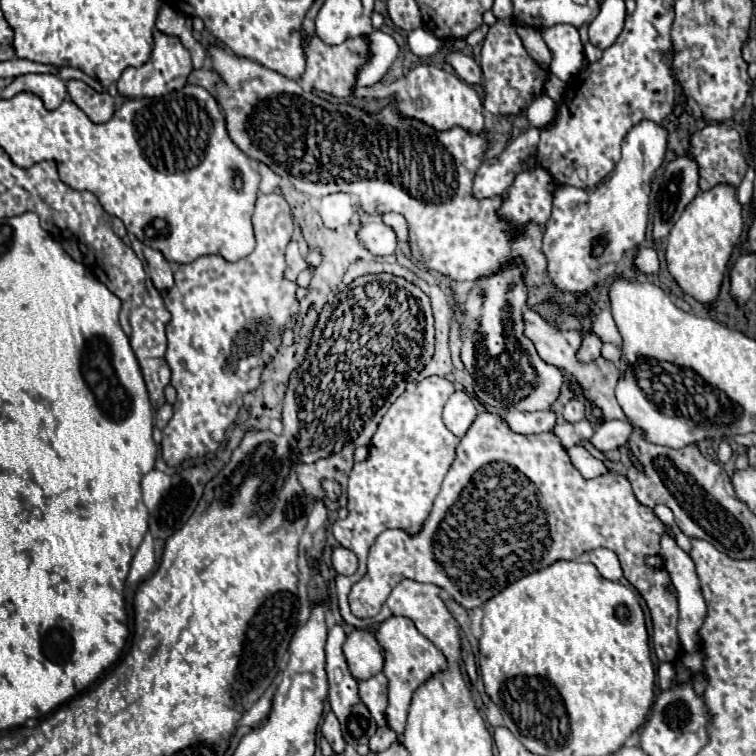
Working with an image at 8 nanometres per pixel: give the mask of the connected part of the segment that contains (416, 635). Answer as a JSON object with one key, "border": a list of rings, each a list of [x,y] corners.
{"border":[[[388,618],[386,622],[382,622],[382,626],[376,630],[376,638],[380,640],[380,646],[386,652],[386,662],[384,662],[384,674],[390,682],[390,692],[388,692],[388,708],[386,708],[386,720],[388,726],[398,734],[398,738],[402,738],[404,730],[406,730],[406,718],[408,718],[408,710],[410,710],[410,700],[414,696],[414,692],[428,682],[434,674],[438,674],[440,670],[448,668],[446,656],[426,638],[422,636],[414,622],[408,618]]]}

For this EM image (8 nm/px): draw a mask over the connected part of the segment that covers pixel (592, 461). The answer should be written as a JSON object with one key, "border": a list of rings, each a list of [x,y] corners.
{"border":[[[572,446],[568,450],[568,456],[572,460],[572,464],[576,466],[576,470],[584,476],[584,478],[598,478],[602,474],[608,472],[608,468],[604,466],[604,462],[600,462],[598,458],[594,458],[586,448],[582,446]]]}

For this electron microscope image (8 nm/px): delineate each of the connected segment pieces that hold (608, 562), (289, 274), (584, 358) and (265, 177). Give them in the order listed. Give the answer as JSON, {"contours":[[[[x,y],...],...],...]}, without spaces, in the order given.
{"contours":[[[[596,548],[596,550],[588,552],[588,560],[598,568],[598,572],[606,580],[620,580],[622,578],[622,568],[620,568],[618,556],[612,550]]],[[[290,242],[286,246],[286,272],[284,272],[284,278],[286,280],[296,280],[296,276],[306,268],[306,262],[298,250],[298,244],[296,242]]],[[[594,332],[584,334],[582,346],[580,346],[578,354],[576,354],[578,362],[580,362],[580,364],[588,364],[588,362],[596,360],[596,358],[600,356],[600,348],[602,348],[602,342],[600,342],[600,338],[598,338]]],[[[260,164],[258,170],[260,170],[260,176],[262,176],[260,192],[262,192],[262,194],[270,194],[270,192],[274,192],[274,190],[278,188],[278,184],[280,184],[280,176],[276,176],[276,174],[274,174],[268,166],[264,166],[264,164]]]]}

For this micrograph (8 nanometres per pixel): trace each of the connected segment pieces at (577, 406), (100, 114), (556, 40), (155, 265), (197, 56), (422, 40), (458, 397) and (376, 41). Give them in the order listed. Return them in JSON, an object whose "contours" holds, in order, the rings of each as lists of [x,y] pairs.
{"contours":[[[[572,398],[572,400],[564,406],[562,416],[564,416],[564,420],[568,420],[568,422],[572,422],[572,424],[574,424],[574,422],[580,422],[580,420],[584,420],[584,418],[586,418],[584,410],[586,410],[584,402],[580,402],[578,398]]],[[[68,80],[68,94],[70,94],[72,102],[94,124],[108,122],[112,118],[112,114],[116,112],[116,106],[114,106],[114,100],[112,100],[110,94],[100,94],[80,80]]],[[[556,24],[542,30],[542,38],[552,52],[550,72],[554,72],[560,80],[568,82],[580,74],[586,66],[584,46],[580,42],[578,28],[572,24]]],[[[132,240],[132,250],[142,260],[146,274],[152,278],[156,290],[170,290],[174,286],[174,276],[168,260],[162,256],[160,250],[144,246],[140,240]]],[[[164,4],[160,8],[160,14],[158,14],[158,22],[156,22],[156,28],[168,36],[178,36],[180,42],[190,50],[192,54],[192,62],[194,62],[194,68],[202,68],[204,66],[204,58],[206,58],[206,50],[200,46],[198,40],[194,40],[192,36],[192,18],[186,16],[184,12],[180,10],[174,10],[170,8],[168,4]]],[[[416,28],[408,34],[408,48],[424,58],[424,56],[432,56],[442,48],[442,40],[436,40],[436,36],[432,36],[432,32],[424,32],[424,28]]],[[[458,390],[452,394],[452,398],[444,408],[444,424],[458,438],[462,438],[468,432],[476,416],[478,416],[478,410],[474,408],[472,398]]],[[[374,30],[372,34],[368,34],[368,42],[372,48],[372,56],[368,64],[360,70],[360,80],[356,82],[356,86],[368,86],[374,84],[376,80],[382,80],[386,70],[398,56],[396,40],[382,30]]]]}

